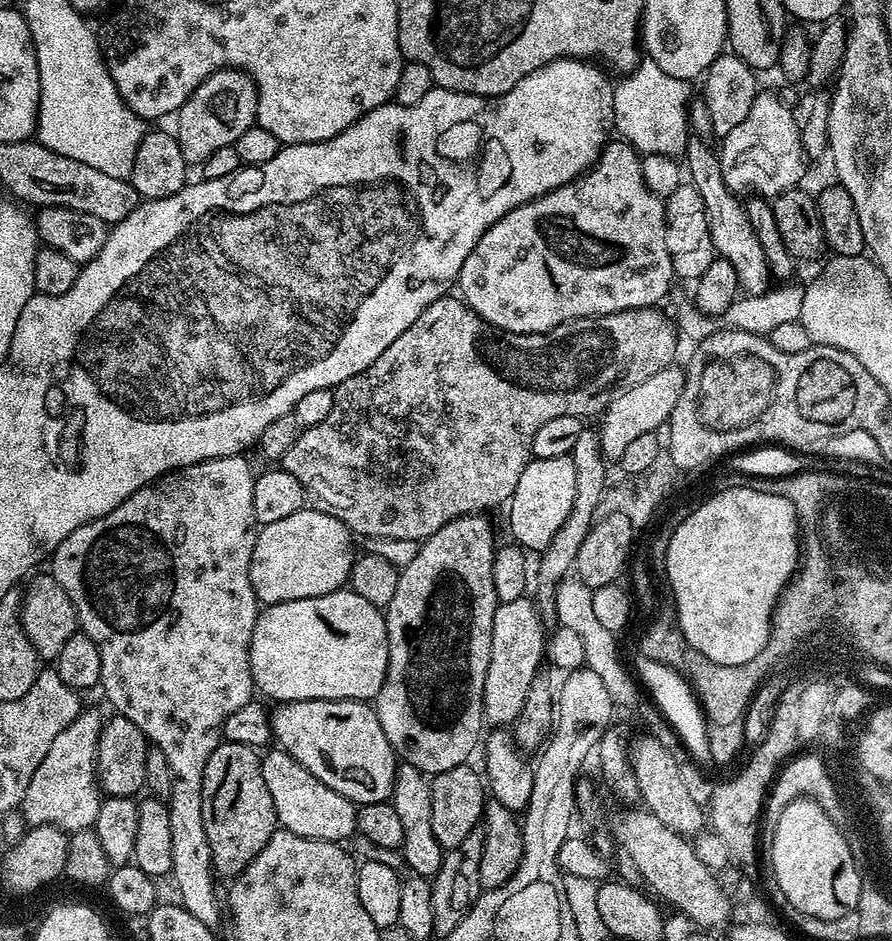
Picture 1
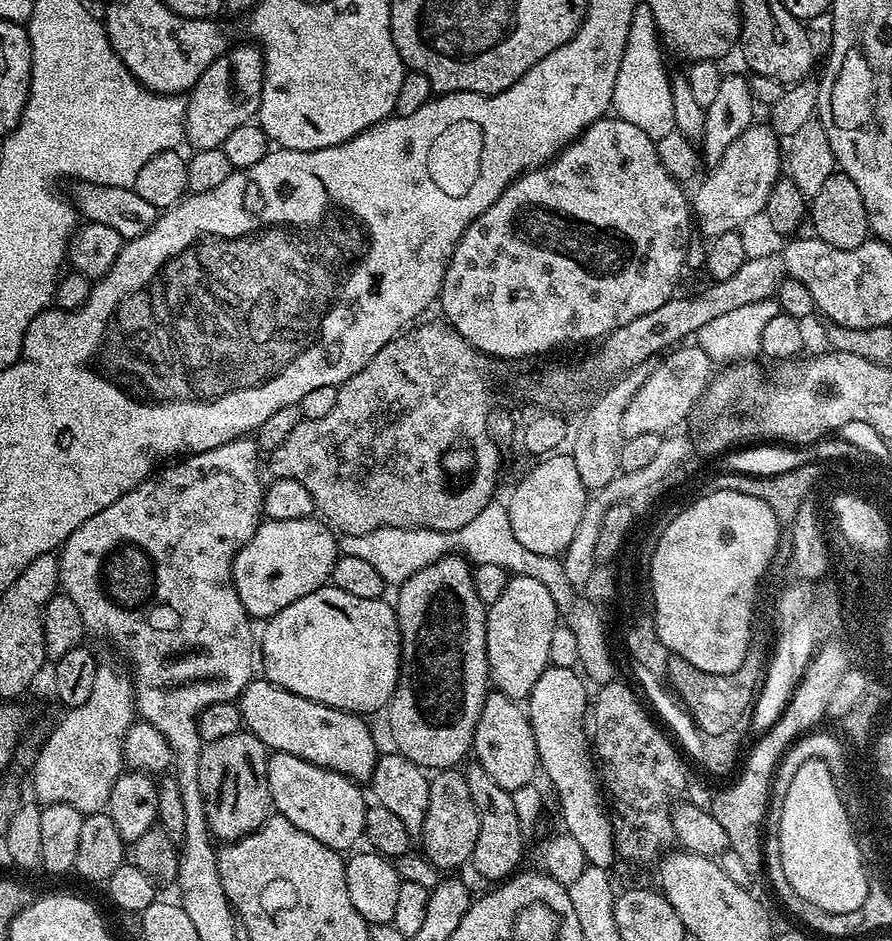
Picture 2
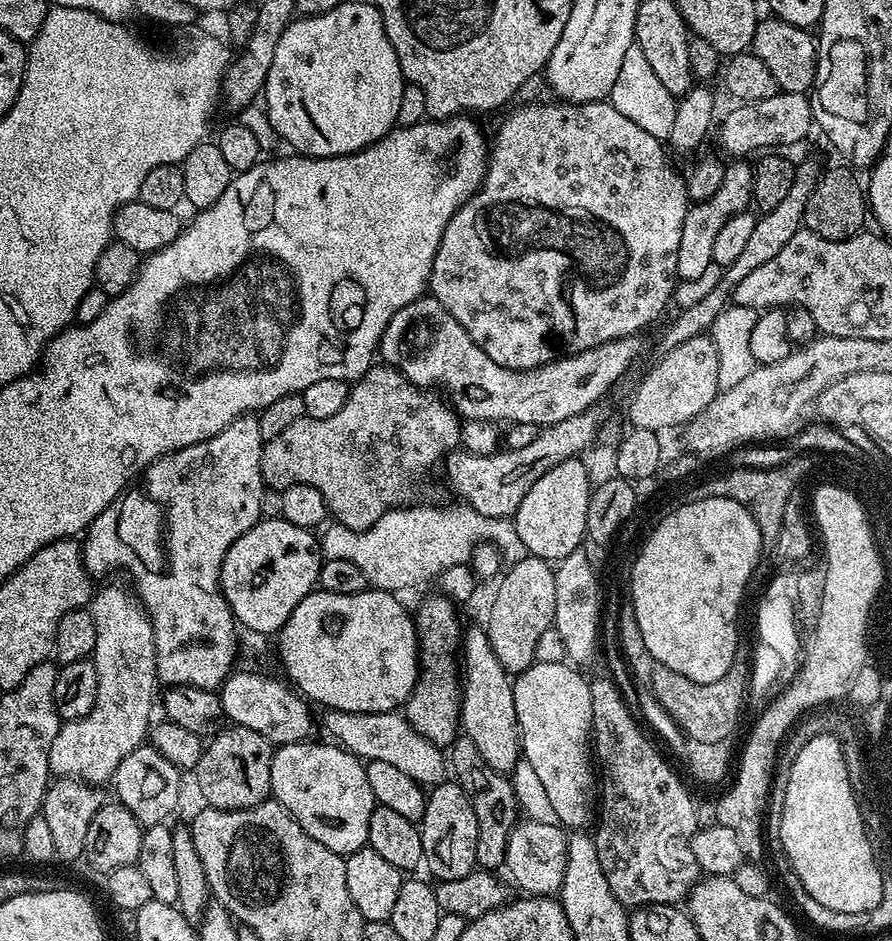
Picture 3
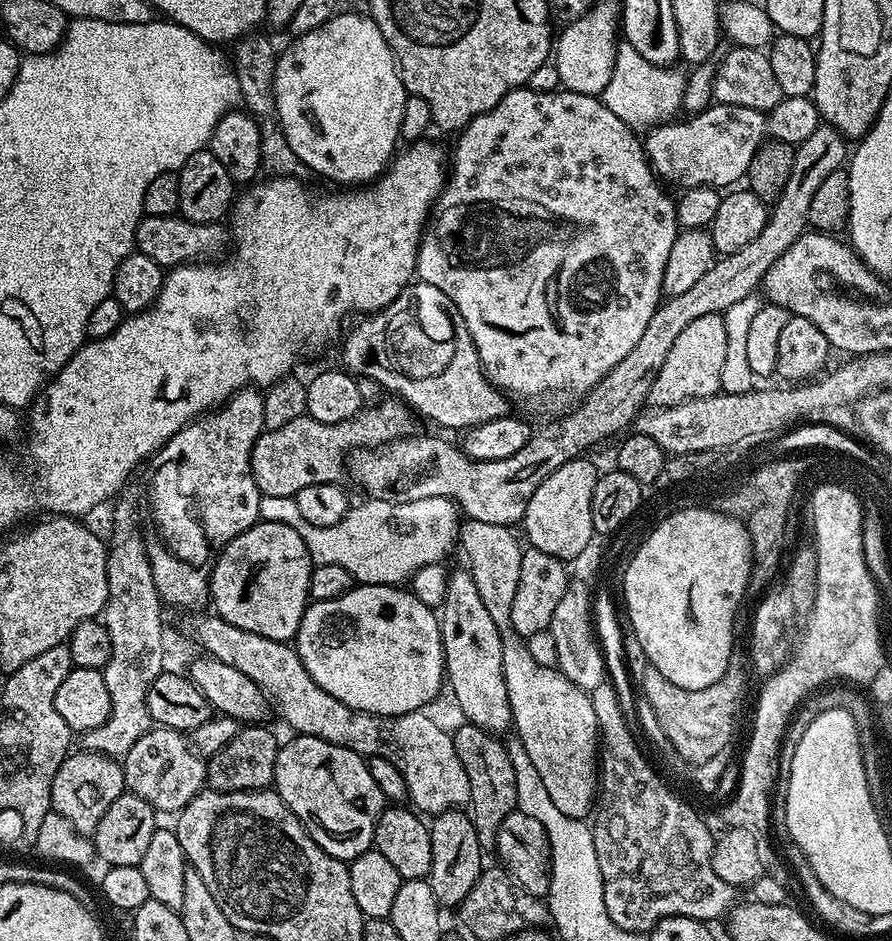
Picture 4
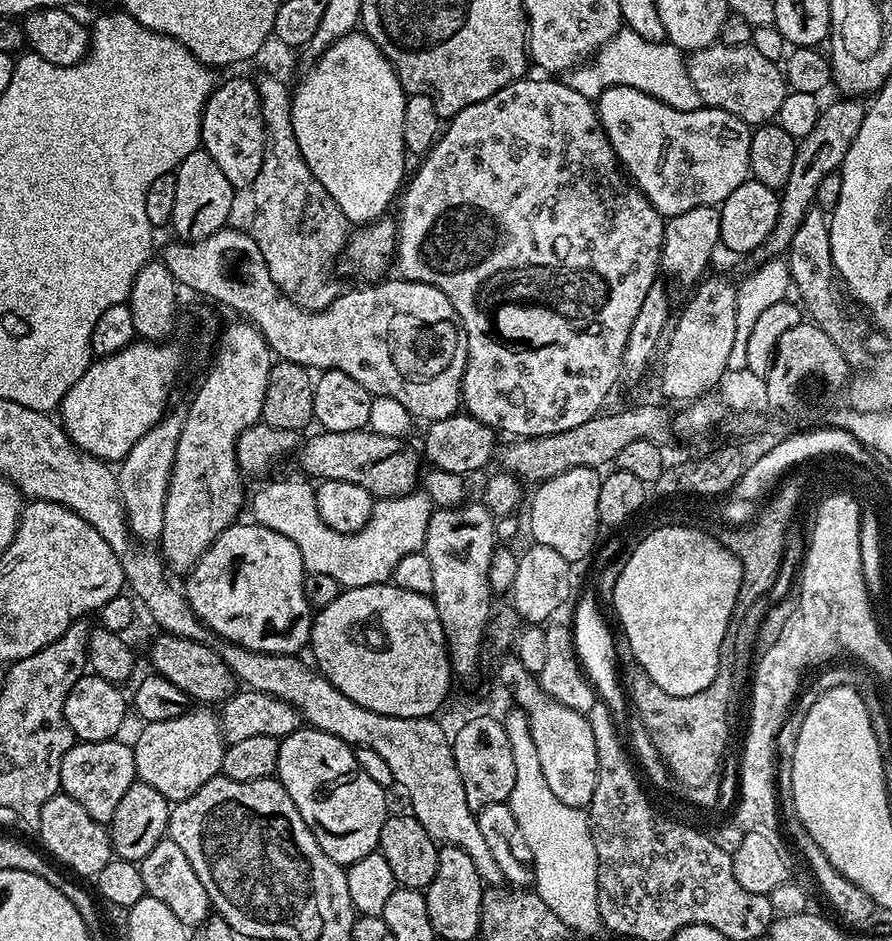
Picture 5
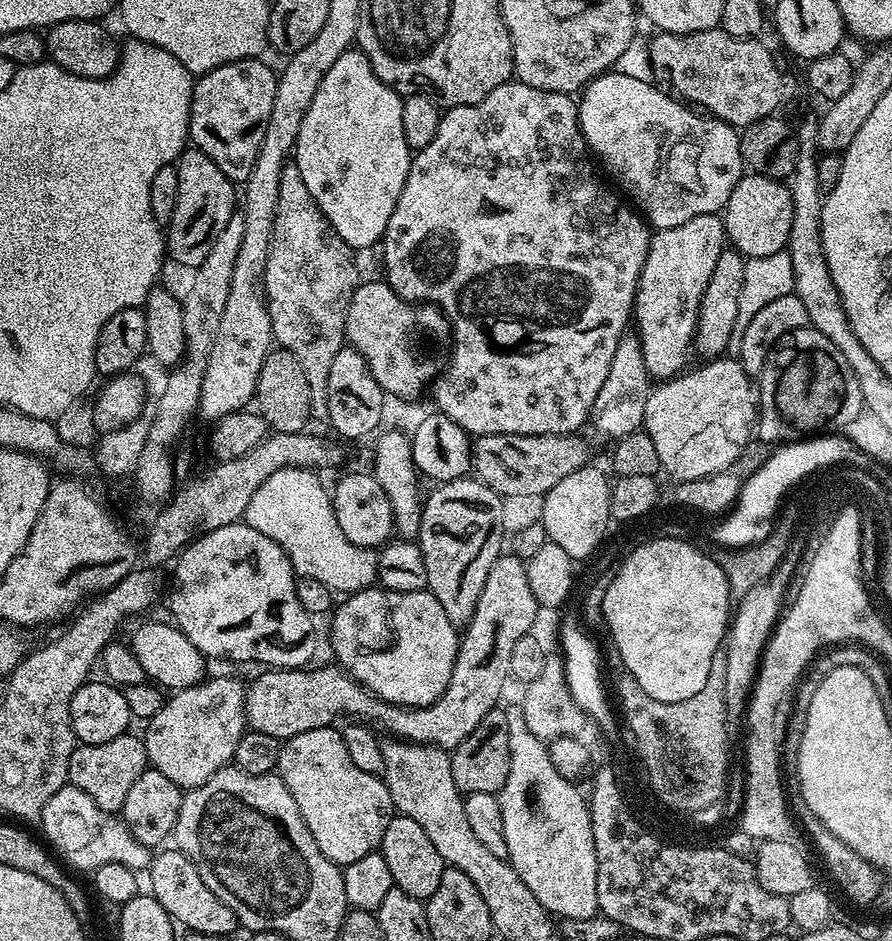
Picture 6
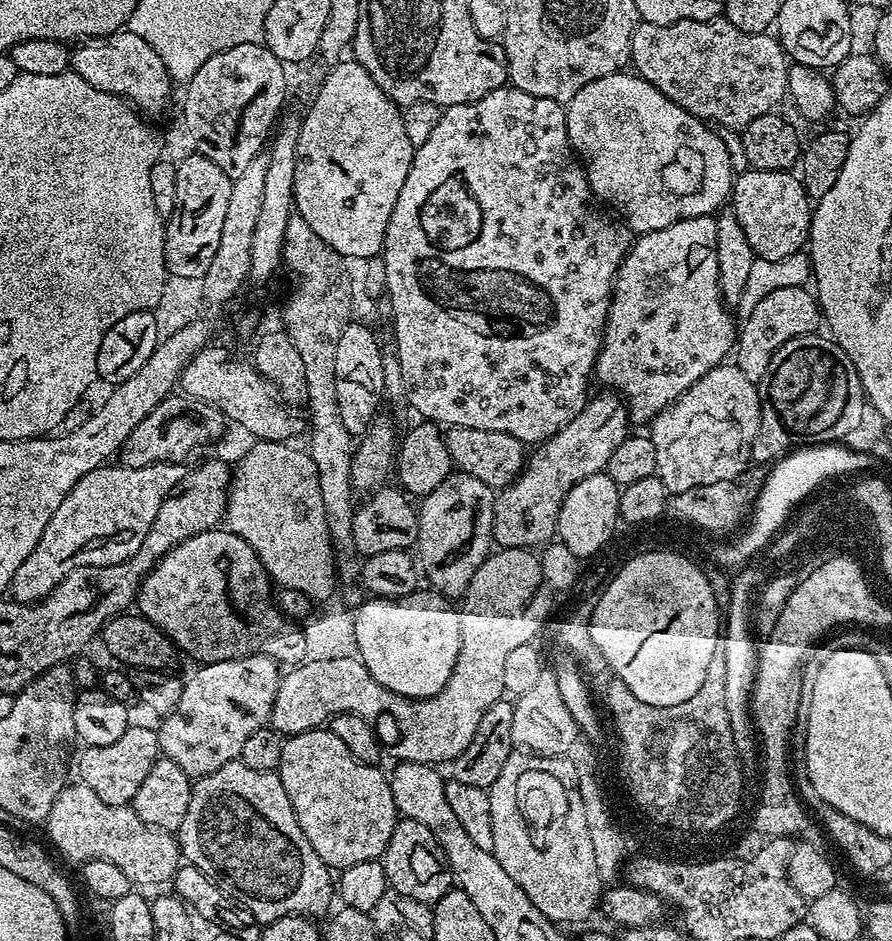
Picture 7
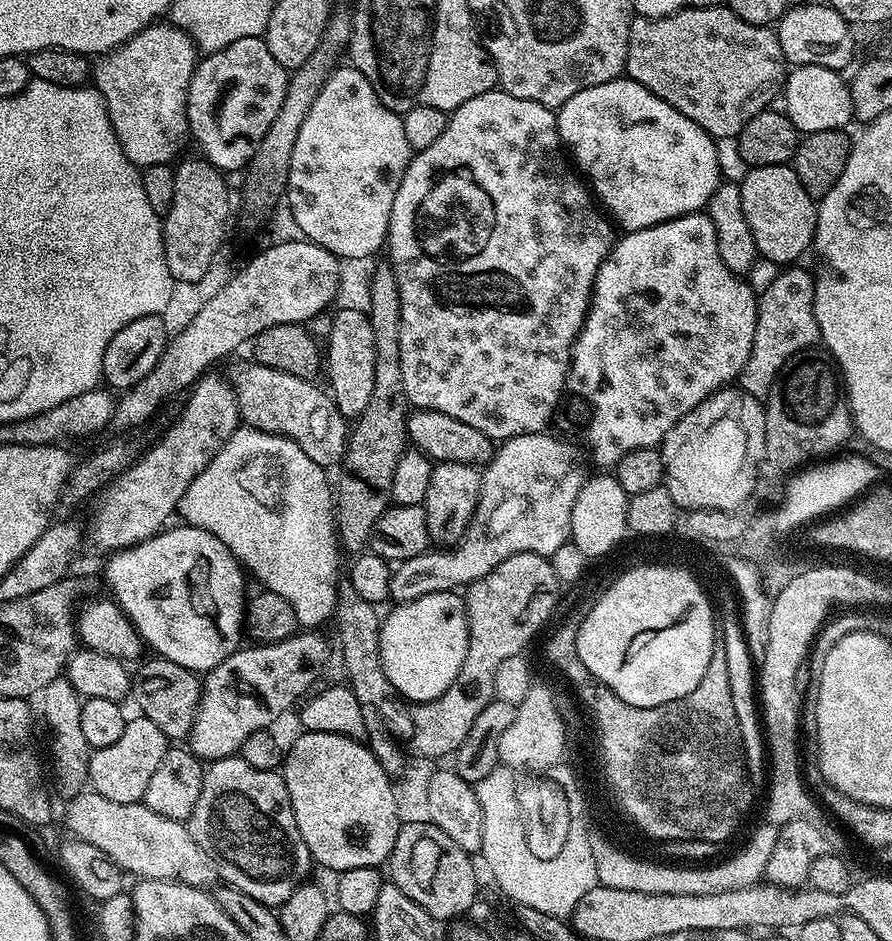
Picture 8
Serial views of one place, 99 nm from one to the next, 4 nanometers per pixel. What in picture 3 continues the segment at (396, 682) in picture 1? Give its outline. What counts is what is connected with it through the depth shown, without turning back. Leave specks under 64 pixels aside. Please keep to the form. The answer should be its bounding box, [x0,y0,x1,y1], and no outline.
[402,594,462,746]

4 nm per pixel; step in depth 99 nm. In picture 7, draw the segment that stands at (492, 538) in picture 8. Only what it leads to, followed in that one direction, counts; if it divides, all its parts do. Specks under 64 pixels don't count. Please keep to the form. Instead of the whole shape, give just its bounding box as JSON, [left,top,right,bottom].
[492,390,630,549]

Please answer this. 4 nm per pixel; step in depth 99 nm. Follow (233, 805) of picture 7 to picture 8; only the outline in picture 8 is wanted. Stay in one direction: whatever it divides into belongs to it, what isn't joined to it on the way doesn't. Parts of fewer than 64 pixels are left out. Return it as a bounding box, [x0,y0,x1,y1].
[186,755,314,906]

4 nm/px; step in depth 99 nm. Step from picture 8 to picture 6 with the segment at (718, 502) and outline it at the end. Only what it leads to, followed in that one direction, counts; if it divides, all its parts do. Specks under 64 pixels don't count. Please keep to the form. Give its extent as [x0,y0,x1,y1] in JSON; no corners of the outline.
[642,358,758,481]

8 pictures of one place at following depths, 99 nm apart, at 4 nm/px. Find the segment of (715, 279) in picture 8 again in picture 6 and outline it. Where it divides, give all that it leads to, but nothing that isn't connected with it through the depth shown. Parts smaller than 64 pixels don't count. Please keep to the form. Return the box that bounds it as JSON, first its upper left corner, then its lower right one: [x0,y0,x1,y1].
[634,214,725,382]

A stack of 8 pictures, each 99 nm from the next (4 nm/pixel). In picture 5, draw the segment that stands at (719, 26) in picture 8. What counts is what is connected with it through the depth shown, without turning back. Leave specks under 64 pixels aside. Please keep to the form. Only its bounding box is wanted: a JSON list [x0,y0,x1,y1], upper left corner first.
[687,42,790,126]

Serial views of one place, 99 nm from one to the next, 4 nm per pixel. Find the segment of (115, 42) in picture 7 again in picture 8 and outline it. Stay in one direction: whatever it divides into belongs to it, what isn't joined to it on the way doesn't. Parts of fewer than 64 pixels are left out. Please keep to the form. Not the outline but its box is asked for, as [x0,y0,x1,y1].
[91,22,198,168]

